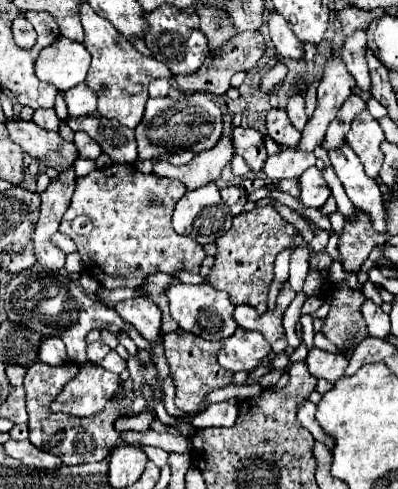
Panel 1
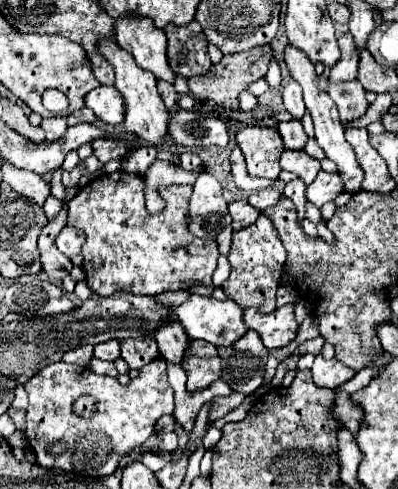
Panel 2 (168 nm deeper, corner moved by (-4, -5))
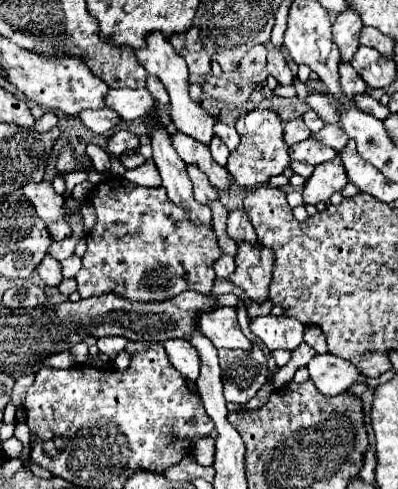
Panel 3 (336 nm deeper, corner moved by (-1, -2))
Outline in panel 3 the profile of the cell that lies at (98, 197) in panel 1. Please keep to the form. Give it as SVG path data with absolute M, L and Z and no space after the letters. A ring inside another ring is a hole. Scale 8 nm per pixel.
M109 178L103 184L95 186L91 192L91 204L97 212L97 224L87 236L87 252L83 256L83 266L77 272L75 280L79 284L79 296L103 296L113 292L131 302L163 302L175 298L179 292L195 290L209 294L215 282L213 264L221 258L221 248L217 244L215 232L205 224L195 224L187 218L187 212L169 202L165 190L143 188L131 184L125 178Z

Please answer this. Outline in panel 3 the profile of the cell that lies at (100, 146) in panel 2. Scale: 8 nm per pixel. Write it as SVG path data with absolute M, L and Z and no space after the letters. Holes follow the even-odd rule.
M119 130L119 132L115 132L115 134L109 138L109 142L107 142L109 152L115 154L115 156L123 154L125 150L137 150L139 146L141 146L141 144L139 144L139 138L137 138L135 134L127 132L127 130Z

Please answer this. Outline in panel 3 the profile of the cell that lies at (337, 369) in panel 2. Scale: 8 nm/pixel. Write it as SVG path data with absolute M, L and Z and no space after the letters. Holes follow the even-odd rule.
M317 354L307 368L313 384L325 396L337 396L349 390L361 376L351 362L333 354Z

